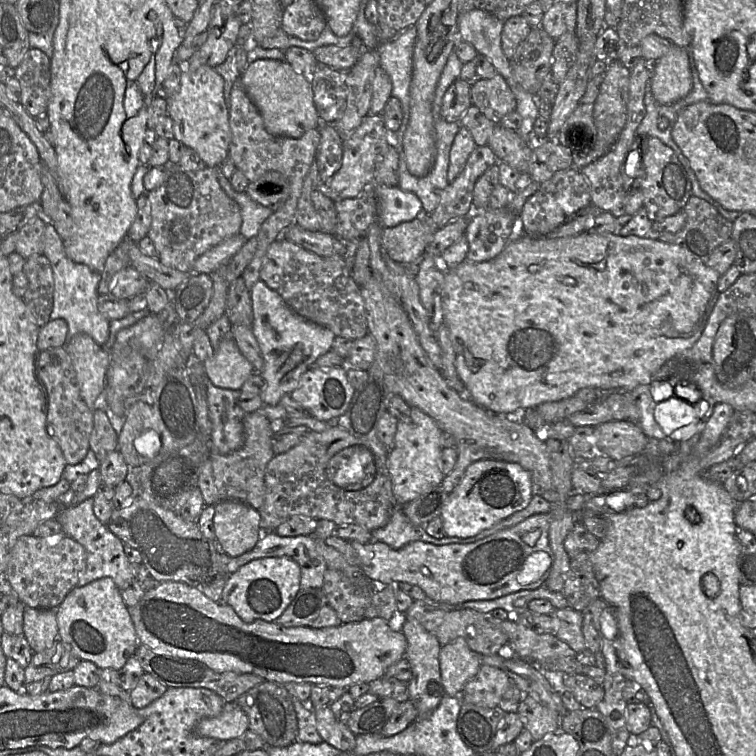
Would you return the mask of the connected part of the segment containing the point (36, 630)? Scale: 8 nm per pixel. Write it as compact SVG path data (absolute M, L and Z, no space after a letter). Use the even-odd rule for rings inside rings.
M26 606L23 614L23 630L33 652L40 652L50 647L59 638L55 610Z

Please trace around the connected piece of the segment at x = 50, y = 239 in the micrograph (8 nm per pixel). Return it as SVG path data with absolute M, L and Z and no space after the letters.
M47 222L45 226L41 254L47 257L53 270L53 308L50 314L50 320L61 318L67 322L67 342L76 334L85 333L92 337L110 356L110 350L115 343L117 333L121 329L132 326L145 317L149 313L147 309L131 312L124 318L109 322L97 308L99 296L97 287L101 273L92 270L83 263L76 263L69 259L66 256L62 239L50 222Z

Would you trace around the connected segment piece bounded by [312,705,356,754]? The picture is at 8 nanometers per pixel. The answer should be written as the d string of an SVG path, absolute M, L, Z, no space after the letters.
M330 706L312 708L316 720L316 728L323 741L344 754L353 754L356 747L355 735L347 725L340 722L332 712Z

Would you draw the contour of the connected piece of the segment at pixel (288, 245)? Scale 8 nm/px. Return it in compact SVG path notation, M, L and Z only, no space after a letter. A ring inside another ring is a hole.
M276 239L269 245L263 257L259 279L268 288L276 291L293 312L310 322L330 329L335 336L356 340L368 333L364 299L360 287L350 277L341 255L321 257L289 240Z

